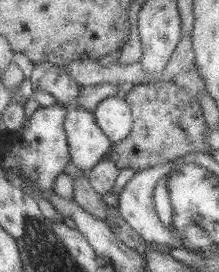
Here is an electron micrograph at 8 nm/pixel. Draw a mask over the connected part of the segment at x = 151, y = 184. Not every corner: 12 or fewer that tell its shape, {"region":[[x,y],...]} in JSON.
{"region":[[179,166],[135,173],[118,212],[148,243],[179,247],[155,210],[153,192]]}

